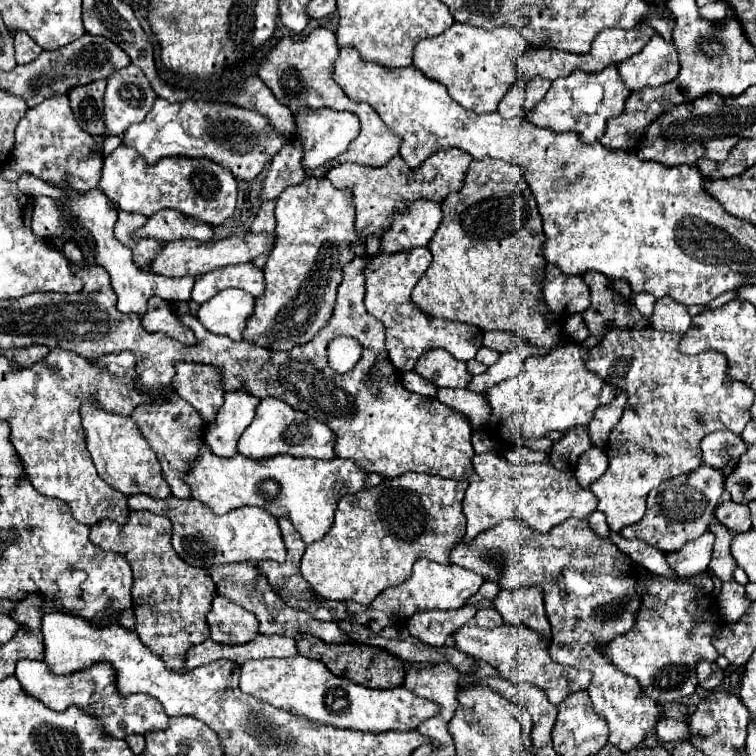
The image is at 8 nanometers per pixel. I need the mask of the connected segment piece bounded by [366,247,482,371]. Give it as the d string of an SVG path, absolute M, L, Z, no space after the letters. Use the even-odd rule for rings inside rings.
M416 247L404 253L396 253L392 257L380 257L374 255L366 267L366 309L370 315L380 319L386 327L386 351L390 355L392 365L398 371L412 371L416 365L416 359L436 347L442 347L450 351L460 361L470 361L482 347L482 331L468 323L458 321L444 321L434 319L426 313L422 313L410 299L412 287L418 283L418 279L426 273L426 269L432 263L432 253L428 247Z

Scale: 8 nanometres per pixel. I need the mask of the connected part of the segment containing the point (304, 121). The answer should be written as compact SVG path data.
M302 107L300 111L294 113L294 123L296 123L296 137L300 139L304 147L304 157L302 157L302 167L306 171L322 167L322 163L342 155L348 149L348 143L352 143L360 131L360 121L356 119L354 113L340 113L332 109L308 109Z

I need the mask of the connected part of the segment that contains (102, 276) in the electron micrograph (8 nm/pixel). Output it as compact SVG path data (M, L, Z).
M86 265L78 273L78 277L82 277L84 291L88 291L88 293L90 291L100 291L100 289L110 285L110 275L102 267L98 267L98 265Z

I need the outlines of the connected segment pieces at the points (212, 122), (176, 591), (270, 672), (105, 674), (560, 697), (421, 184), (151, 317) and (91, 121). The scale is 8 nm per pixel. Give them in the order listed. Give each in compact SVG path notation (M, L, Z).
M156 99L146 119L126 129L122 143L134 147L150 165L154 165L164 157L176 155L196 159L206 157L230 169L236 179L252 181L262 173L264 165L270 163L286 143L290 143L290 139L280 135L264 115L230 103L214 103L214 101L168 103L166 99Z
M130 511L124 525L112 523L110 519L98 521L90 527L90 541L104 551L122 555L134 571L134 615L136 633L140 641L154 651L170 671L188 671L186 653L190 647L210 639L206 613L210 611L216 587L204 569L190 567L184 563L174 547L170 545L172 523L164 515L150 511Z
M300 655L288 659L256 659L242 665L240 689L256 699L262 699L274 707L292 711L294 715L334 725L340 729L358 729L370 733L382 731L412 731L426 719L440 713L440 705L422 697L416 697L404 687L396 689L368 689L352 683L350 679L332 675L324 663L312 661Z
M22 659L16 665L16 677L24 691L34 699L42 701L46 707L54 711L64 711L70 705L76 705L90 715L98 717L106 729L116 739L126 739L128 735L146 735L150 731L164 731L168 729L168 715L164 707L156 703L150 695L120 695L116 691L116 673L108 663L98 663L96 667L88 667L84 671L76 671L72 675L54 675L48 671L44 661L28 661Z
M504 623L502 627L496 627L496 629L464 625L454 633L454 643L456 643L456 649L468 653L470 657L490 663L494 669L498 669L502 673L504 679L508 679L512 683L528 681L532 685L538 685L540 689L546 691L548 699L554 705L560 705L572 693L588 689L590 679L592 679L590 671L578 671L578 669L564 667L564 665L552 661L550 653L548 653L550 641L526 625L506 625Z
M442 149L430 155L418 169L410 169L400 155L392 157L390 163L382 167L342 163L340 167L330 169L326 173L326 179L330 179L330 183L336 189L348 189L352 193L352 203L356 207L354 227L358 237L356 237L356 243L352 243L352 253L362 255L368 235L382 237L392 225L392 215L404 213L414 201L428 199L428 201L440 203L450 193L460 191L470 163L472 163L472 157L462 149Z
M152 297L148 301L148 313L142 317L142 325L146 331L164 333L182 345L196 345L196 337L190 327L186 327L174 313L170 313L170 303L160 297Z
M96 81L84 87L78 87L70 93L70 109L78 121L80 127L92 137L104 135L104 87L106 81Z

